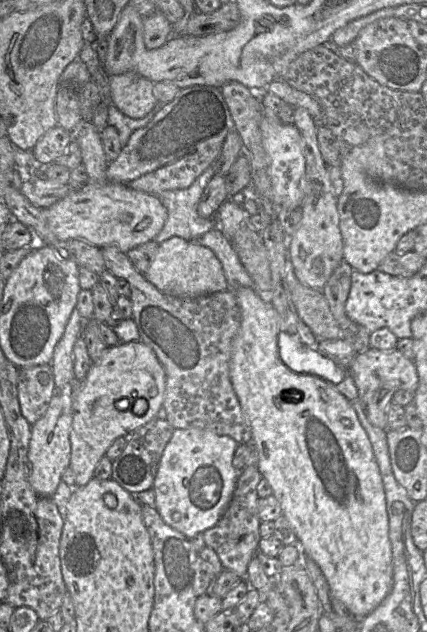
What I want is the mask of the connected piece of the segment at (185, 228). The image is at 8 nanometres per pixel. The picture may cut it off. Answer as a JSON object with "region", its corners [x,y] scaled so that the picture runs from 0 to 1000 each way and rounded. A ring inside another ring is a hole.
{"region":[[[504,258],[489,263],[445,296],[386,301],[368,307],[391,332],[391,347],[361,381],[375,386],[405,373],[417,373],[459,383],[471,372],[511,359],[504,343],[475,345],[461,334],[475,302],[501,278]]]}

